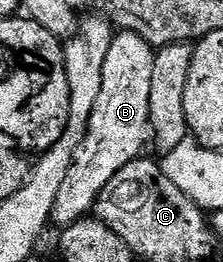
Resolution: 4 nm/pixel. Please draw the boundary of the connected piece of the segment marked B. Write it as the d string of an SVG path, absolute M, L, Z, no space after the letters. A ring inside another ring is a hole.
M127 30L115 33L112 48L108 48L108 60L104 60L104 84L86 129L86 139L80 144L72 168L68 168L68 176L64 176L64 185L56 196L52 222L58 228L71 226L87 217L112 176L143 157L145 150L142 149L152 138L148 95L152 89L155 53L155 47L149 46L140 36Z

